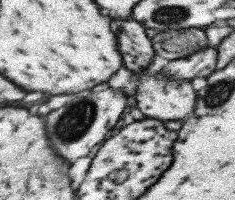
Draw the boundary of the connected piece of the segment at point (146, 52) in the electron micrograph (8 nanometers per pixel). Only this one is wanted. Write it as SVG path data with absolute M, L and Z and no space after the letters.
M130 16L120 21L114 33L118 37L123 65L133 73L144 73L155 55L151 39L146 36L146 28Z

